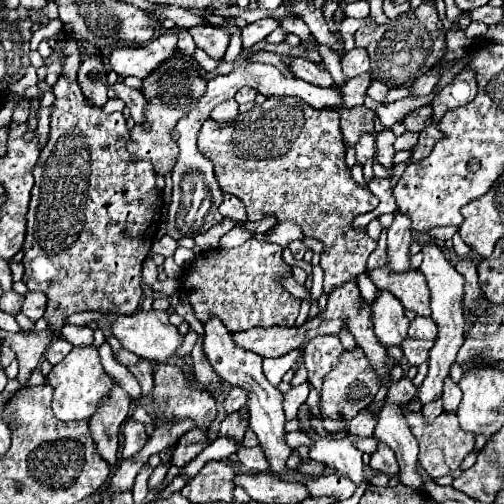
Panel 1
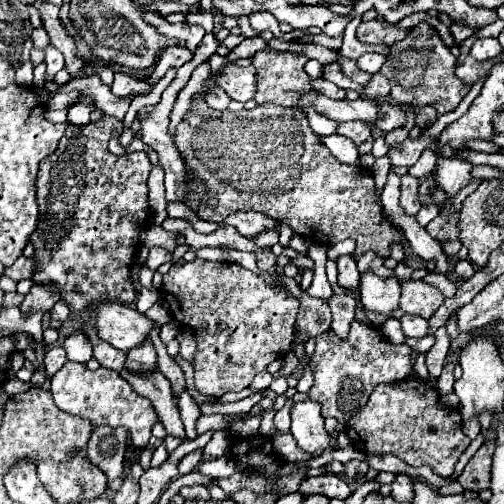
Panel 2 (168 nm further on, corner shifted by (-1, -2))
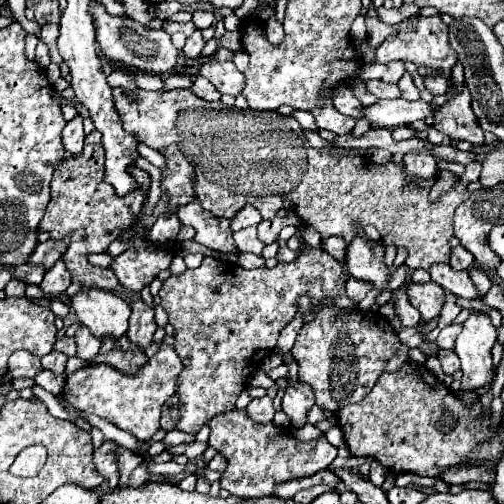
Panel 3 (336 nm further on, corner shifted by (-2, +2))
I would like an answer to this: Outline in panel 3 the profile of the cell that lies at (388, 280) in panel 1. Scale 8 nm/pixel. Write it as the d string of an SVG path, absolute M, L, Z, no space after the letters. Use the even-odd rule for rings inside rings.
M435 282L409 284L407 296L409 296L409 302L419 310L421 322L429 322L429 320L437 318L443 308L443 302L445 302L443 288Z

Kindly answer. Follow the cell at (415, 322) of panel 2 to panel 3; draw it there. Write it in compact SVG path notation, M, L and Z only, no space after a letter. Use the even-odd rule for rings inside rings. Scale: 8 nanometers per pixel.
M399 288L399 290L393 292L393 306L395 306L395 314L397 314L401 326L415 326L415 324L419 324L419 312L407 300L405 288Z

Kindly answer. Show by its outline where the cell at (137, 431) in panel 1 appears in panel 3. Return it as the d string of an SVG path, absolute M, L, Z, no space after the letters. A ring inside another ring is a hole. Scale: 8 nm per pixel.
M161 344L159 352L153 358L149 358L135 374L119 372L109 364L89 364L73 372L65 380L63 396L77 410L97 414L99 418L105 418L113 426L127 430L139 442L147 442L159 430L161 406L165 404L167 398L175 394L175 384L181 368L183 366L175 348L169 344Z

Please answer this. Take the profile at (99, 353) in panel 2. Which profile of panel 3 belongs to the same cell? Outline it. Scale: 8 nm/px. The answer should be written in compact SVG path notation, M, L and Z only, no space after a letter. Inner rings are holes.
M63 336L57 338L54 349L67 355L69 358L73 357L73 344L75 344L73 337Z

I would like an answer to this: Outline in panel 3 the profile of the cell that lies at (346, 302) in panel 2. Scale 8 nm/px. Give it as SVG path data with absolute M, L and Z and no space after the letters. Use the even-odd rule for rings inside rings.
M353 276L347 280L347 286L345 286L345 292L347 292L347 296L351 298L351 300L355 300L355 302L359 302L359 300L363 300L365 296L367 296L367 292L371 290L373 286L369 284L369 282L363 282L363 280L355 280Z

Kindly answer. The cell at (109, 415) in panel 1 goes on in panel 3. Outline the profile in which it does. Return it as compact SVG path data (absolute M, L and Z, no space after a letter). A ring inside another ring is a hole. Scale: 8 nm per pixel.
M103 442L99 450L93 454L95 468L101 472L101 476L109 482L111 488L119 486L119 470L117 470L117 460L115 460L115 442Z

